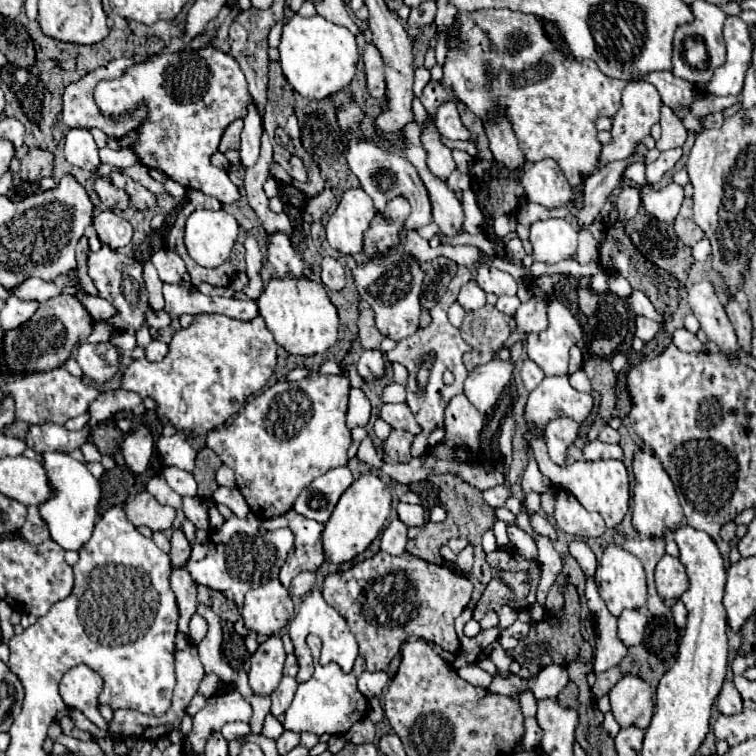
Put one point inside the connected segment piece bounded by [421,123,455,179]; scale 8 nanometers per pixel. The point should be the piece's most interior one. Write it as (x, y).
(439, 159)

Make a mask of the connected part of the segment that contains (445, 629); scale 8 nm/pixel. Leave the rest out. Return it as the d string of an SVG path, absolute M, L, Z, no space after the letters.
M377 551L347 571L327 575L323 583L323 599L347 621L359 643L359 655L367 661L367 671L387 671L401 643L409 637L433 641L445 651L457 651L459 639L453 623L467 607L471 593L473 583L467 577L407 555L407 551L399 557Z

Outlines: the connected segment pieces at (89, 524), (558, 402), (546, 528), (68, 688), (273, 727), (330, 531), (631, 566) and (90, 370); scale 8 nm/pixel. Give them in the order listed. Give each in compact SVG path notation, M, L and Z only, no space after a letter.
M43 453L43 467L53 489L53 497L39 505L39 515L47 523L51 539L59 543L59 547L65 551L77 551L89 541L95 527L97 505L101 499L99 481L89 473L85 463L75 461L67 453Z
M565 375L545 377L539 383L539 387L529 393L525 421L533 421L537 429L543 429L549 419L559 415L567 415L581 423L589 415L591 407L593 407L591 395L575 391Z
M533 513L533 515L529 515L529 523L531 523L533 531L537 531L537 533L549 537L551 541L557 541L557 531L555 531L555 527L553 527L541 513Z
M77 665L77 667L69 669L59 683L59 693L61 693L61 699L65 701L65 705L79 709L99 729L109 731L107 721L97 711L99 691L101 691L101 677L87 665Z
M267 715L265 717L265 723L263 723L263 735L269 737L269 739L279 739L279 735L283 735L283 725L273 717L273 715Z
M365 473L359 479L355 479L349 489L341 495L335 511L331 513L331 519L325 523L323 529L323 547L325 547L325 555L333 561L333 563L343 563L343 561L351 561L355 555L363 553L371 541L379 535L379 531L383 529L385 521L391 515L391 489L385 481L381 481L375 473Z
M609 545L597 565L597 587L599 593L607 605L607 609L611 611L611 615L619 617L623 609L641 609L647 603L647 581L645 581L645 571L643 571L643 563L639 563L639 559L635 559L635 555L631 555L629 551L625 551L619 545Z
M81 343L75 359L83 373L97 383L109 381L119 371L119 355L109 343Z

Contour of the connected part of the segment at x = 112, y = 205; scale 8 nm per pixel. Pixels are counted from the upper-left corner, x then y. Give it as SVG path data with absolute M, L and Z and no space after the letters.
M97 179L93 183L93 191L97 193L99 201L111 211L125 211L129 207L127 193L123 189L113 187L111 181L107 181L107 179Z

